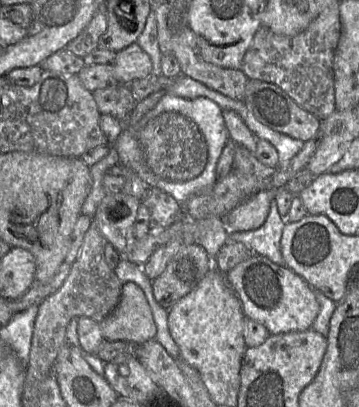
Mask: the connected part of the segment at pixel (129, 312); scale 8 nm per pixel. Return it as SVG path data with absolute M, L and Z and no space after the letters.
M133 282L124 283L115 310L100 324L105 340L142 344L156 336L152 310L142 289Z

